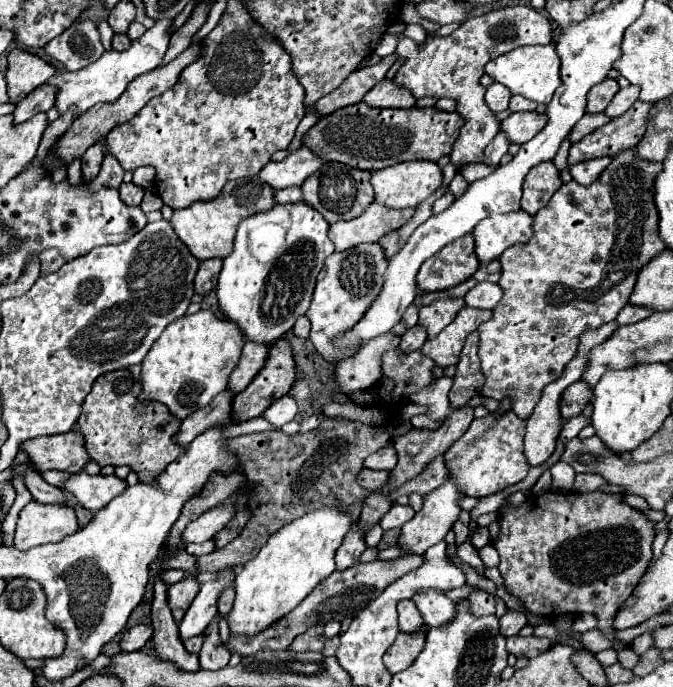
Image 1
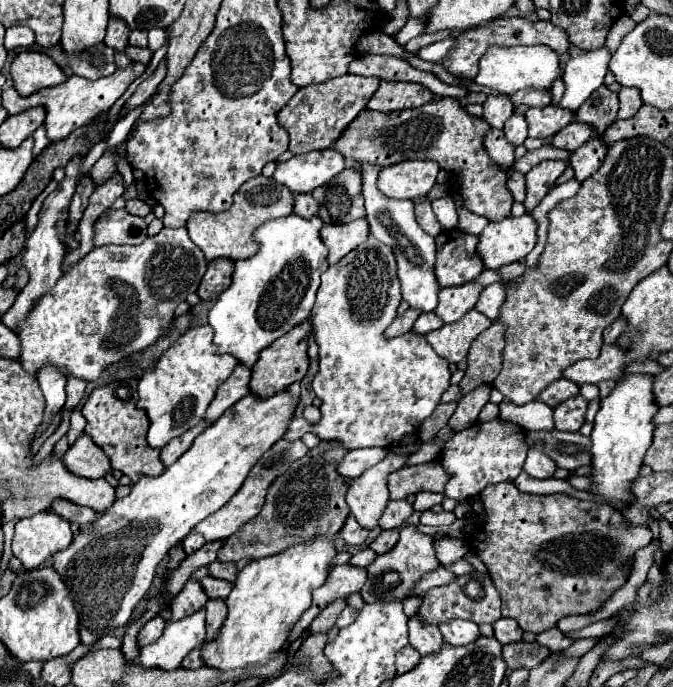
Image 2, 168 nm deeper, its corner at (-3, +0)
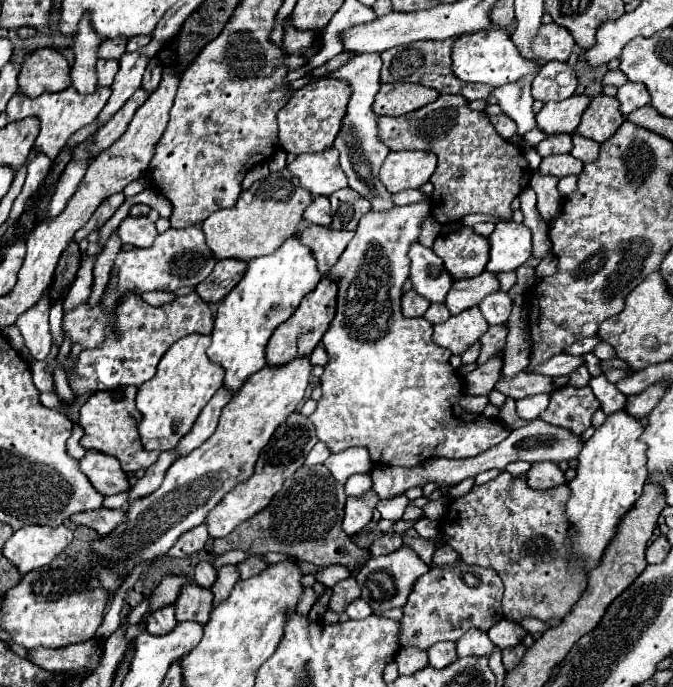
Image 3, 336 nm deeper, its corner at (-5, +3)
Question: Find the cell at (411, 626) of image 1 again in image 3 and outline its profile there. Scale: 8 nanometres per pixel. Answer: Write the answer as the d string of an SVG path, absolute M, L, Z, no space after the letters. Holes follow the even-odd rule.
M440 641L436 645L432 645L430 649L426 649L430 665L436 669L442 669L446 665L450 665L450 661L458 659L456 655L456 643L454 641Z

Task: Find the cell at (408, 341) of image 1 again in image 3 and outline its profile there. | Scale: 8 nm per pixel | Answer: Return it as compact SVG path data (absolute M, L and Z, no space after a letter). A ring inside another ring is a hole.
M438 303L438 305L430 305L428 311L424 313L424 319L430 321L432 325L436 325L436 323L444 323L444 321L450 319L450 311L448 311L442 303Z

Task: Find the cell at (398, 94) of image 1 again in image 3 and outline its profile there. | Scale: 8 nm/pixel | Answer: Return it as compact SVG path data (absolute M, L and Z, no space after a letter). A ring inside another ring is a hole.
M382 83L380 91L372 103L376 115L400 117L414 109L432 103L438 97L436 89L416 85L416 83Z

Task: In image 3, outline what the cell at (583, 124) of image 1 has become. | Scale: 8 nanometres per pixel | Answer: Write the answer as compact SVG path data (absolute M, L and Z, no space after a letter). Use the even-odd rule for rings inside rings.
M560 133L560 135L548 135L542 143L538 143L536 151L542 157L556 155L556 153L570 153L572 151L572 135Z

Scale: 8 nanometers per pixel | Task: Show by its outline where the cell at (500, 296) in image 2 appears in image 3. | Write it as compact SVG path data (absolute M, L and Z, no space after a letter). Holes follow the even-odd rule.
M494 291L490 295L486 295L478 309L482 311L484 319L490 323L490 325L502 325L508 321L510 317L510 311L512 311L512 301L508 297L508 293L504 291Z

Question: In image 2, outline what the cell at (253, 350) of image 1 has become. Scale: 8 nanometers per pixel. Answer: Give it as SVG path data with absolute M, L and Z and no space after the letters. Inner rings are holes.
M242 364L234 368L234 372L228 376L228 380L218 388L214 400L210 402L204 420L206 424L214 424L230 406L234 406L244 394L248 394L248 382L250 382L250 370Z

